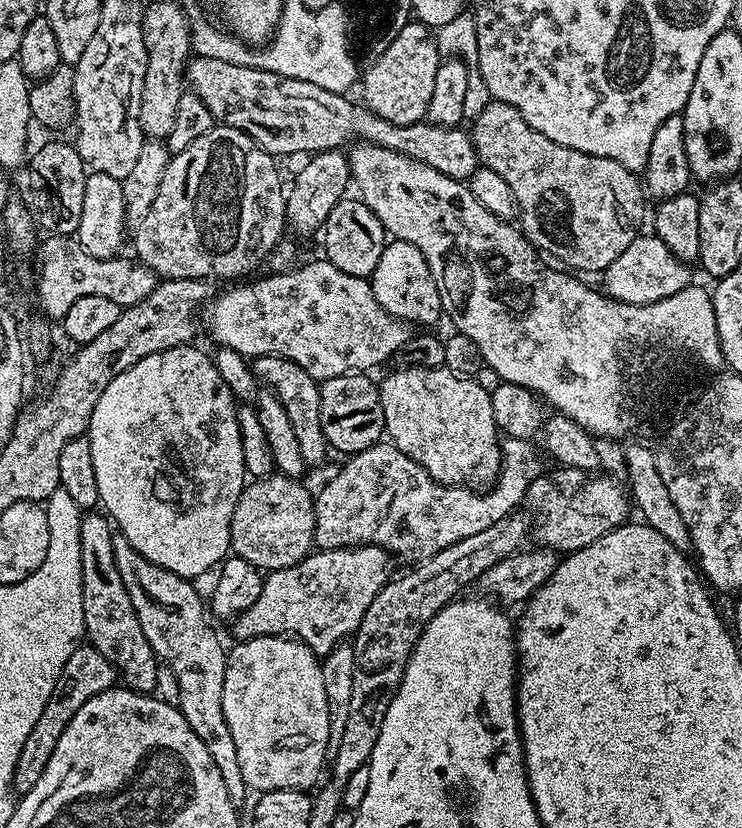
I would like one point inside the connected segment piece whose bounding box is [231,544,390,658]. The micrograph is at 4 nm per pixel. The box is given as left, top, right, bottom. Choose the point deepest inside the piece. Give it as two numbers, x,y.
321,601

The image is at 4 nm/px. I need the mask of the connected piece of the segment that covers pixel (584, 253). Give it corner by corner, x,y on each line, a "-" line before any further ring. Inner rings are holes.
501,100
489,102
486,110
475,116
471,124
470,135
477,161
483,167
494,170
494,174
501,176
506,181
506,186
514,190
520,231
532,243
533,248
564,260
565,269
575,270
577,273
603,273
610,262
614,262
614,258
618,258
618,254
622,254
622,250
626,250
626,246
636,240
643,229
640,227
643,224
645,227
645,189
637,173
626,170
626,166
610,158
582,154
582,150
570,150
570,146
558,146
558,142
550,142
550,138
546,138
546,134
538,134
538,130
534,130
534,126
530,126
530,122
526,122
526,118
518,114
518,110
514,110
514,106

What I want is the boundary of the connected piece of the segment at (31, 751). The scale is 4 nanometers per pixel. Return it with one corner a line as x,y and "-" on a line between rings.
85,642
78,650
74,650
74,654
70,654
66,666
62,666
54,694
42,710
42,718
38,718
34,730
26,734
22,754
18,754
18,766
12,775
12,786
17,793
30,791
34,782
42,778
42,770
46,770
46,762
50,762
50,754
54,754
54,746
58,746
58,738
62,738
62,730
66,730
70,718
74,718
74,714
78,714
78,710
82,710
82,706
86,706
94,694
102,694
107,688
113,687
117,680
116,667
105,656
98,654
98,650
91,644

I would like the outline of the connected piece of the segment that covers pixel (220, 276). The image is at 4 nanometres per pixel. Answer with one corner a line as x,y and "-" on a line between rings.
222,124
213,126
209,132
202,134
202,138
198,138
198,142
186,146
186,150
182,150
182,154
172,156
169,159
166,174
162,174
162,186
158,186
158,194
154,198
154,203
150,205
150,210
146,210
144,217
135,225
137,252
135,255
140,263
145,264
151,272
155,272
157,277
166,280
207,280
209,282
232,280
228,282
236,282
241,278
251,277
248,275
259,264
263,265
267,261
286,232
284,216
286,184
280,181
280,172
276,169
276,164
278,164
277,157
271,156
266,149
258,147
242,130

